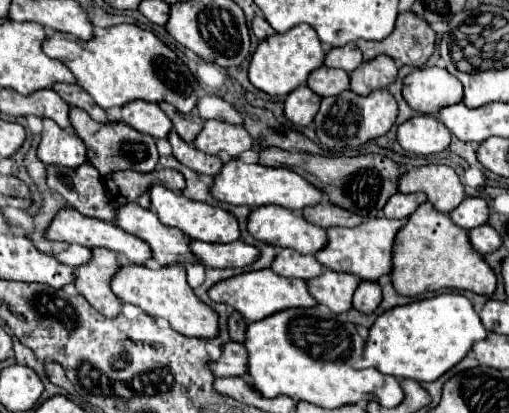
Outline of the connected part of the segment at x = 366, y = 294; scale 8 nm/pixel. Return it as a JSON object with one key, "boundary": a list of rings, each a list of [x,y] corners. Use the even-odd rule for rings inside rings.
{"boundary":[[[360,282],[358,290],[354,292],[354,308],[358,312],[372,314],[380,302],[382,302],[382,290],[378,282]]]}

